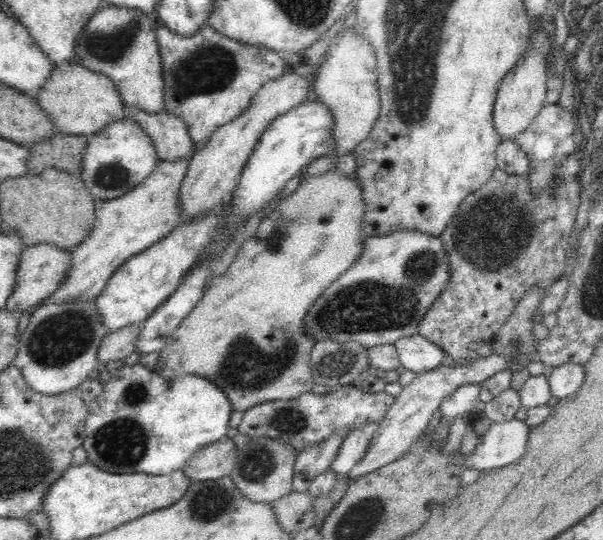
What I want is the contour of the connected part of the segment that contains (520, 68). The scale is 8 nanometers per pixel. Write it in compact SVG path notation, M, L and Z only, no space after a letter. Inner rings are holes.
M550 29L533 30L530 36L531 50L529 54L520 58L517 64L505 75L497 89L497 96L493 104L493 129L497 131L501 141L514 140L533 122L546 103L546 82L548 79L545 70L545 56L552 50Z

